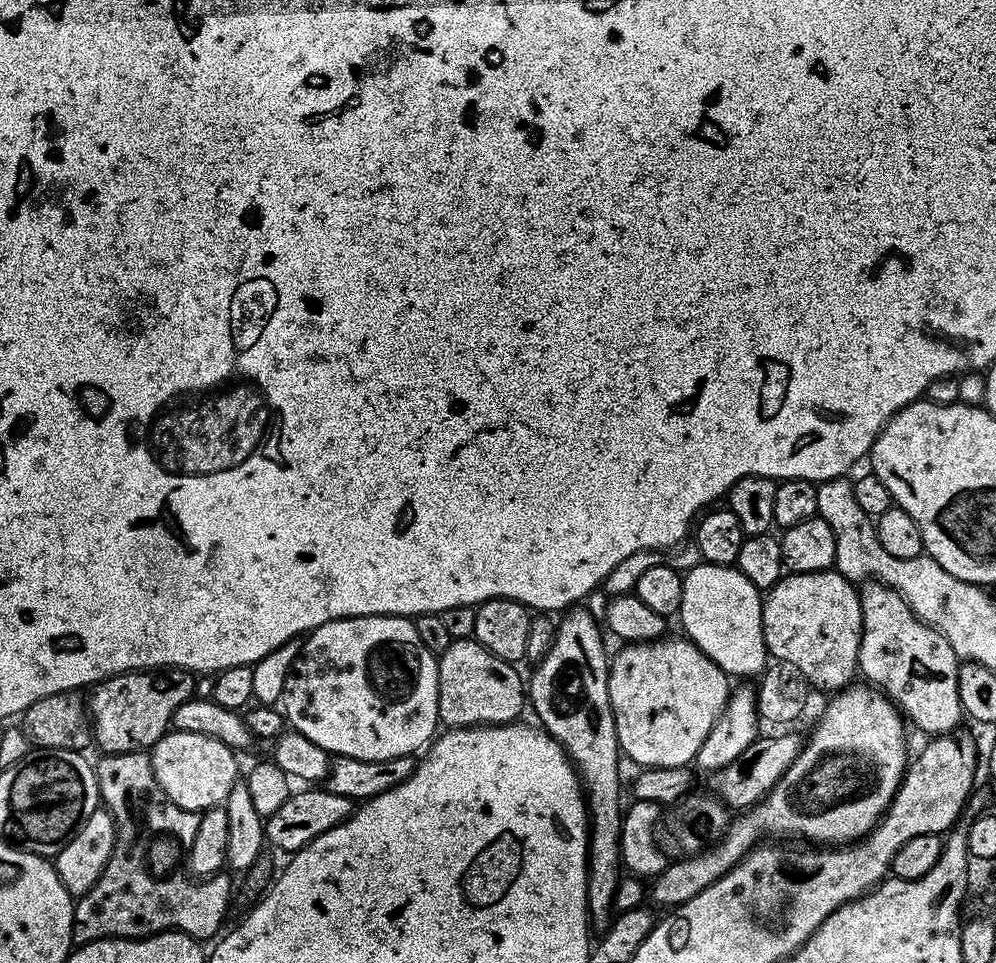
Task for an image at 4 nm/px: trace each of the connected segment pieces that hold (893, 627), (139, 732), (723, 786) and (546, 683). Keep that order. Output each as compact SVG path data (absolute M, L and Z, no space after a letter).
M868 582L859 589L860 593L860 605L862 606L862 638L860 639L860 663L858 665L859 675L865 676L867 683L871 687L881 691L897 708L901 713L910 721L916 728L921 728L924 732L932 732L928 734L951 734L961 727L960 720L964 716L964 708L960 705L960 699L958 698L958 674L960 673L961 659L956 655L954 646L950 646L950 642L945 636L938 631L937 628L932 628L925 620L921 620L916 615L914 609L908 605L902 597L899 596L892 588L887 588L885 584L879 582Z
M162 668L156 671L141 670L139 672L123 672L121 676L112 676L108 680L102 680L99 684L95 685L91 689L92 697L89 695L86 700L86 711L90 717L90 723L92 726L92 738L95 744L95 747L100 747L99 750L104 754L111 754L114 752L139 752L141 750L151 750L155 744L158 743L163 737L165 732L169 731L170 725L172 723L172 715L174 710L178 706L182 706L182 702L193 699L194 693L192 692L196 688L197 677L193 673L187 672L184 668Z
M792 730L781 731L784 732L781 736L761 735L746 750L742 750L742 754L734 763L719 769L713 775L716 776L712 780L713 786L716 787L713 788L715 795L719 796L729 809L755 808L764 799L765 794L780 781L782 774L786 774L786 770L790 770L794 758L798 758L800 753L802 736L796 732L788 731Z
M576 606L576 607L573 607L573 608L572 608L572 609L571 609L571 610L568 610L568 611L565 611L565 612L564 612L564 613L563 613L563 616L562 616L562 619L564 619L564 621L562 621L562 622L561 622L561 624L560 624L560 621L559 621L559 624L558 624L558 627L557 627L557 628L556 628L556 629L555 629L555 632L554 632L554 635L553 635L553 637L552 637L552 645L551 645L551 646L550 646L550 650L549 650L549 651L548 651L548 653L547 653L547 654L545 654L545 656L544 656L544 657L543 657L543 658L542 658L542 659L540 659L540 660L539 660L539 662L538 662L538 663L537 663L537 664L536 664L536 665L535 665L535 667L533 667L533 668L536 668L536 669L534 669L534 670L533 670L533 672L532 672L532 680L531 680L531 676L530 676L530 679L529 679L529 680L528 680L528 681L527 681L527 684L526 684L526 700L527 700L527 703L528 703L528 704L529 704L529 705L530 705L530 708L533 708L533 710L534 710L534 711L536 711L536 716L537 716L537 718L538 718L538 719L540 719L540 720L541 720L541 721L540 721L540 720L537 720L537 721L539 721L539 723L540 723L540 724L541 724L541 725L542 725L542 727L543 727L543 729L544 729L544 731L545 731L545 732L547 732L547 733L548 733L548 735L550 735L550 736L552 736L552 737L554 737L554 739L556 739L556 740L557 740L557 742L558 742L558 743L559 743L559 744L560 744L560 745L562 745L562 747L564 747L564 752L565 752L565 753L566 753L566 755L567 755L567 756L568 756L568 759L569 759L569 760L571 760L571 761L572 761L572 763L573 763L573 764L575 764L575 766L576 766L576 771L577 771L577 773L578 773L578 775L579 775L579 777L580 777L580 783L581 783L581 785L582 785L582 787L583 787L583 790L584 790L584 799L585 799L585 801L586 801L586 803L587 803L587 806L588 806L588 918L589 918L589 921L590 921L590 924L591 924L591 927L592 927L592 928L593 928L593 929L595 929L595 931L596 931L596 928L597 928L597 930L598 930L598 931L597 931L597 933L600 933L600 934L603 934L603 933L605 933L605 932L607 932L607 931L608 931L608 925L609 925L609 924L611 924L611 923L612 923L612 921L613 921L613 919L614 919L614 909L615 909L615 906L616 906L616 891L617 891L617 890L618 890L618 882L619 882L619 881L620 881L620 879L621 879L621 878L622 878L622 857L621 857L621 854L620 854L620 829L621 829L621 827L622 827L622 804L621 804L621 808L620 808L620 760L621 760L621 761L622 761L622 753L621 753L621 751L620 751L620 743L619 743L619 742L618 742L618 734L617 734L617 733L616 733L616 723L615 723L615 722L614 722L614 714L613 714L613 713L612 713L612 707L611 707L611 706L610 706L610 690L609 690L609 689L608 689L608 670L609 670L609 667L610 667L610 652L607 652L607 650L606 650L606 649L604 649L604 636L605 636L605 633L604 633L604 632L603 632L603 631L602 631L602 628L601 628L601 625L600 625L600 624L599 624L599 623L598 623L598 620L597 620L597 624L598 624L598 625L596 625L596 620L595 620L595 618L594 618L594 617L592 617L592 616L591 616L591 614L590 614L590 613L588 613L588 612L587 612L587 610L586 610L586 609L584 609L584 606Z

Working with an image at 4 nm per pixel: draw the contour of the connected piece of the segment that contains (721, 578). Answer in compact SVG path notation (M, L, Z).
M698 563L683 573L682 602L678 613L678 621L684 629L683 635L692 640L705 654L727 672L729 677L759 677L769 663L768 648L764 644L762 634L762 592L755 588L742 574L740 569L727 564Z

